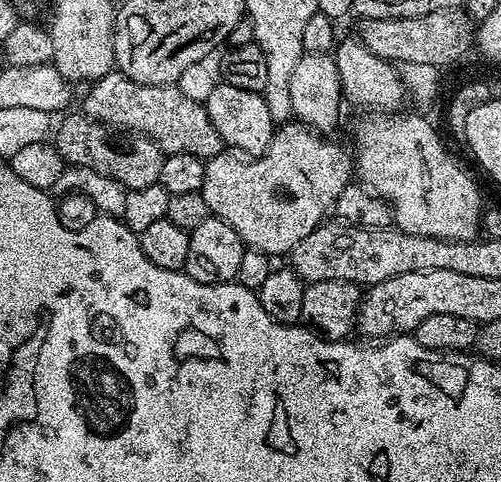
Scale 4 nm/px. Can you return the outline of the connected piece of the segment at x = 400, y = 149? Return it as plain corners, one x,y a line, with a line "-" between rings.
376,110
365,116
368,117
356,128
354,172
371,191
392,205
395,227
408,234
443,240
477,239
482,228
480,192
475,182
468,177
467,170
444,149
431,122
420,116
411,116
408,110

